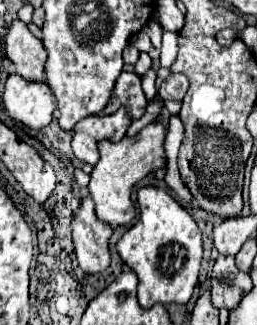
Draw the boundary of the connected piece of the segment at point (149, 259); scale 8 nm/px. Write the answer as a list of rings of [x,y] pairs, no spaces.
[[[141,187],[137,193],[137,201],[139,201],[139,211],[141,217],[139,221],[117,241],[117,253],[123,259],[123,263],[127,263],[135,275],[139,277],[139,287],[137,287],[137,299],[141,307],[153,307],[155,303],[177,303],[177,305],[187,305],[193,289],[197,285],[197,277],[199,277],[199,265],[201,265],[201,257],[203,257],[203,245],[201,245],[201,231],[197,227],[197,223],[193,221],[193,217],[165,191],[165,189],[157,189],[157,187]]]

